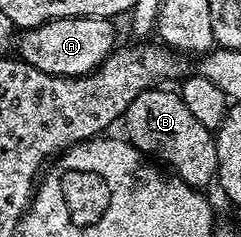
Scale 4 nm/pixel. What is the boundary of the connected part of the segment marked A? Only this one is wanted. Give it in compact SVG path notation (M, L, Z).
M61 17L40 27L21 30L16 53L32 67L57 77L83 77L98 68L116 48L115 22L108 17Z

